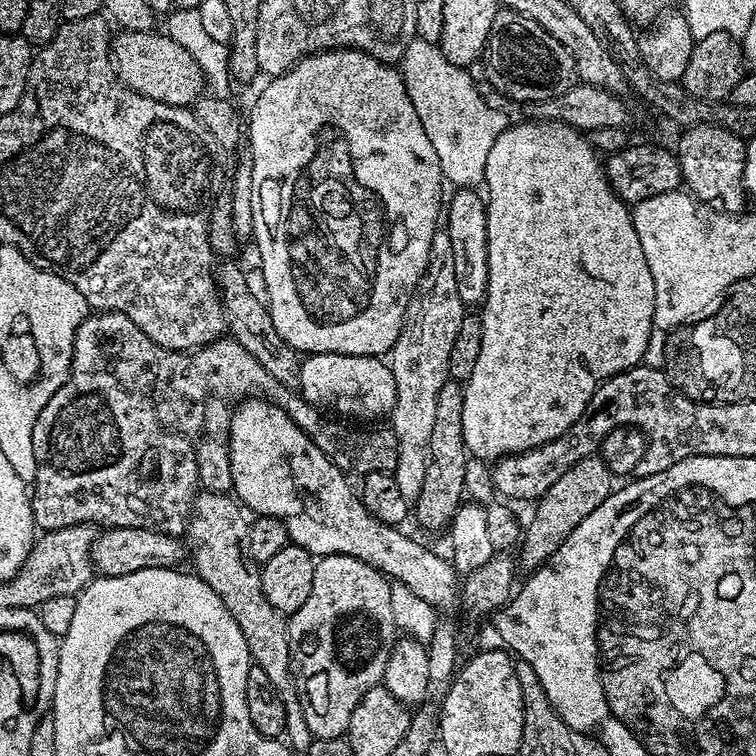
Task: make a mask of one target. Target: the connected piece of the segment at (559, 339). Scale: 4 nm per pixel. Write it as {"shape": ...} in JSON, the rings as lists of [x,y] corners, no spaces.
{"shape":[[[532,120],[527,123],[528,124],[513,123],[511,126],[505,128],[502,134],[498,134],[494,146],[490,146],[490,155],[486,158],[486,170],[484,171],[484,188],[486,189],[486,207],[484,213],[486,214],[486,234],[488,235],[488,285],[486,286],[482,311],[479,313],[480,325],[482,326],[482,350],[478,350],[478,362],[474,365],[474,374],[470,374],[470,378],[464,384],[462,438],[464,439],[465,448],[468,449],[473,457],[477,456],[480,460],[488,460],[487,462],[495,462],[499,460],[501,456],[513,456],[515,452],[525,452],[526,450],[537,448],[546,442],[559,438],[567,428],[574,426],[574,422],[578,422],[581,416],[584,415],[590,398],[596,393],[596,389],[600,387],[603,381],[609,380],[612,376],[617,376],[619,372],[625,372],[626,370],[635,368],[643,361],[644,355],[646,354],[646,346],[650,342],[650,334],[654,330],[654,277],[650,274],[650,268],[646,262],[646,255],[642,250],[642,243],[639,242],[638,233],[634,228],[629,205],[620,200],[618,194],[610,186],[605,165],[602,163],[601,157],[598,155],[596,149],[592,147],[591,139],[589,139],[585,133],[577,130],[577,128],[572,128],[568,124],[563,124],[562,122],[554,122],[553,120]]]}

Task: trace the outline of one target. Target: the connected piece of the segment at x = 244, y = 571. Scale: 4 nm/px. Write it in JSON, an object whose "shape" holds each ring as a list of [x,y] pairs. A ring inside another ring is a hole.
{"shape":[[[201,491],[192,501],[192,511],[186,529],[186,544],[190,549],[190,560],[196,563],[195,575],[199,576],[202,582],[206,582],[206,586],[210,586],[210,590],[214,590],[218,598],[222,598],[222,606],[230,610],[234,622],[238,622],[238,630],[242,630],[246,638],[253,665],[262,669],[266,678],[270,678],[274,690],[278,690],[286,706],[284,736],[288,747],[293,753],[304,754],[312,745],[314,737],[310,734],[310,726],[306,726],[306,714],[302,714],[302,702],[300,695],[296,693],[288,622],[285,613],[274,610],[274,606],[266,602],[266,594],[262,594],[259,571],[252,569],[251,572],[244,565],[249,525],[250,520],[245,509],[231,495]]]}

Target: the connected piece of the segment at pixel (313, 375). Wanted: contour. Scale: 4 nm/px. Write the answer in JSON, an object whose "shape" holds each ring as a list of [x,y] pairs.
{"shape":[[[314,352],[305,355],[300,362],[300,387],[298,392],[304,400],[313,405],[319,405],[321,409],[333,408],[333,413],[341,417],[357,416],[357,421],[376,420],[379,416],[387,417],[392,411],[396,401],[394,390],[394,374],[391,367],[378,356],[347,356],[346,354],[326,354],[325,352]]]}

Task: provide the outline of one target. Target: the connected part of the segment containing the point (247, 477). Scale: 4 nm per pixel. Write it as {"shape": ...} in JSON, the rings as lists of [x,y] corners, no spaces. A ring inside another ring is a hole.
{"shape":[[[248,398],[236,408],[228,424],[226,451],[230,458],[232,492],[249,513],[273,516],[284,524],[291,543],[302,546],[314,558],[322,556],[353,556],[374,566],[395,583],[410,586],[422,602],[430,602],[437,610],[458,604],[458,589],[462,580],[451,559],[435,556],[424,544],[400,533],[399,527],[374,518],[366,510],[363,499],[352,493],[349,477],[315,445],[276,402],[265,398]]]}

